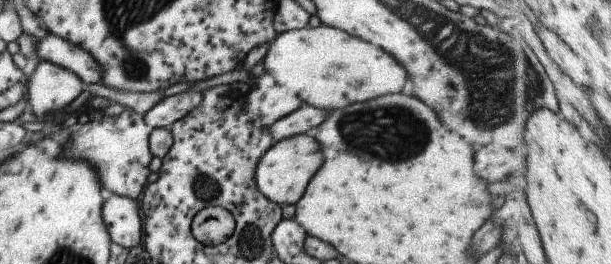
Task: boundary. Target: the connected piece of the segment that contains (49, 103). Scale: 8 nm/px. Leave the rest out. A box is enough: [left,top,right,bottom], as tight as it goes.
[26,60,88,115]

